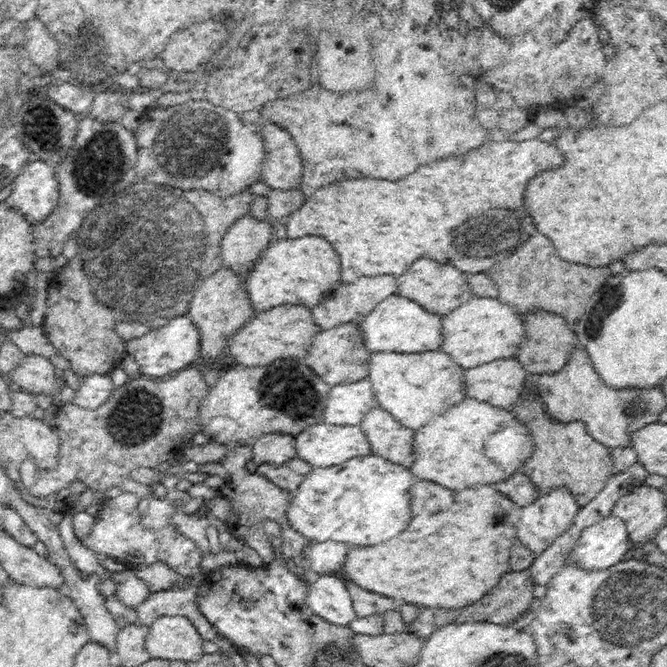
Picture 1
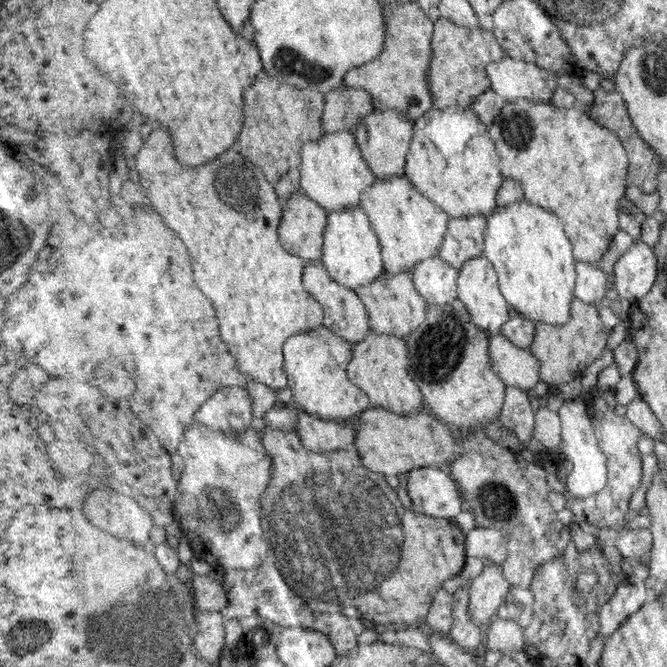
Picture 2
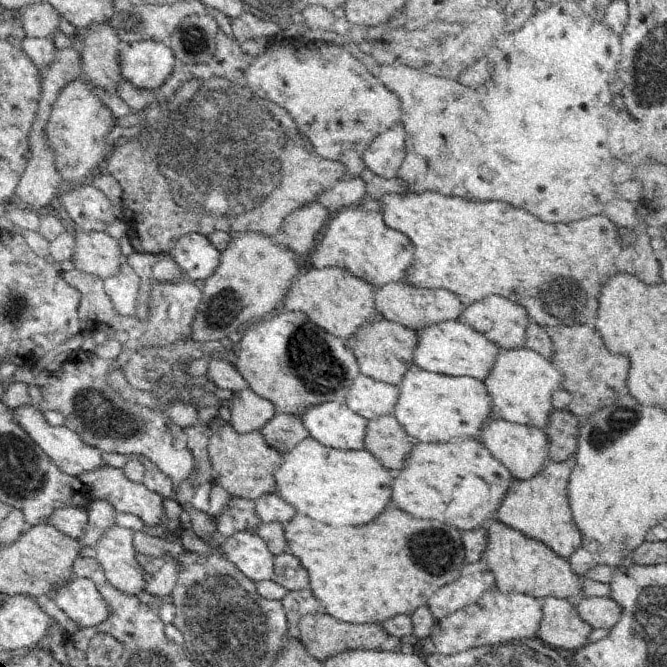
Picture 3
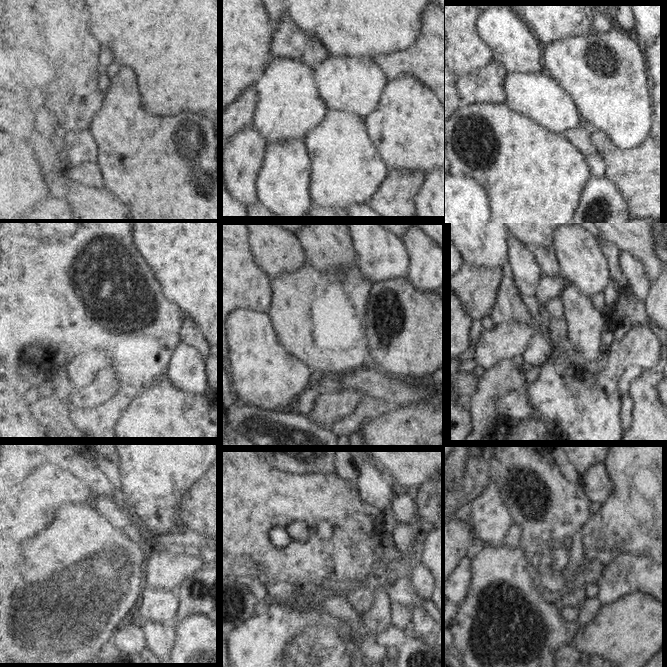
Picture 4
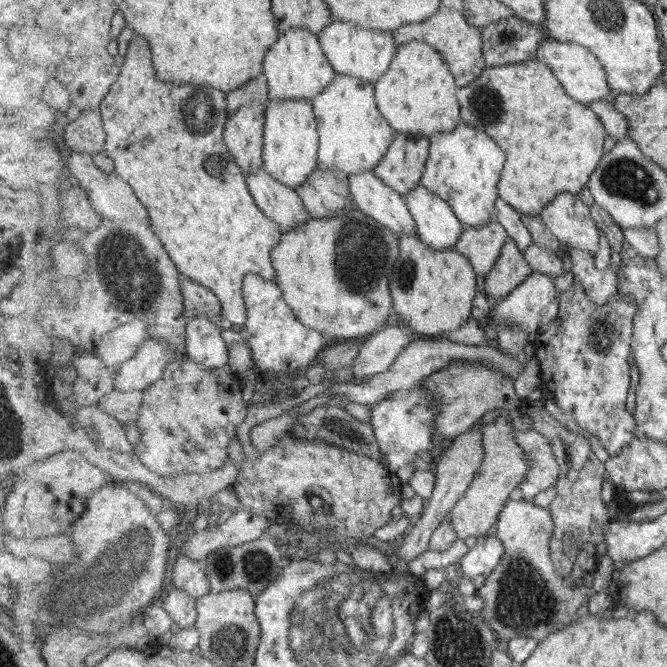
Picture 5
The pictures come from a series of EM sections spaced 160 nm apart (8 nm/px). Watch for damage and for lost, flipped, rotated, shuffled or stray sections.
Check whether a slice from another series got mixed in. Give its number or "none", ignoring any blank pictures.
none

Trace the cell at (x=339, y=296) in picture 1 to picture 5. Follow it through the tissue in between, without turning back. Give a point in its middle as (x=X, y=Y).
(x=284, y=204)

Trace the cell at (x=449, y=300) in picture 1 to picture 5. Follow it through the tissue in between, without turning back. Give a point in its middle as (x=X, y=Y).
(x=245, y=130)

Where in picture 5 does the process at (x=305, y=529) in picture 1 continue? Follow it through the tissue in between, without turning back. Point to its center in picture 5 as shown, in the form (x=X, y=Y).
(x=465, y=166)

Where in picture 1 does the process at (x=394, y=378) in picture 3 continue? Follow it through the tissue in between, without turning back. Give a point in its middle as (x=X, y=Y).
(x=337, y=357)

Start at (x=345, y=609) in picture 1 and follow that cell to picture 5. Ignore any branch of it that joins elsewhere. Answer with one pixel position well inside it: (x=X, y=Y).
(x=567, y=216)

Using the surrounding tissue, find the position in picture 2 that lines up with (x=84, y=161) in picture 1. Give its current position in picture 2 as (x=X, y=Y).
(x=258, y=613)

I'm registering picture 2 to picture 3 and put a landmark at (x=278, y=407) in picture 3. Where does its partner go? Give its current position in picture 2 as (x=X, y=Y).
(x=500, y=332)

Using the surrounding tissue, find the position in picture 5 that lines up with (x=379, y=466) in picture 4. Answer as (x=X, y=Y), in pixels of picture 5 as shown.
(x=397, y=436)

